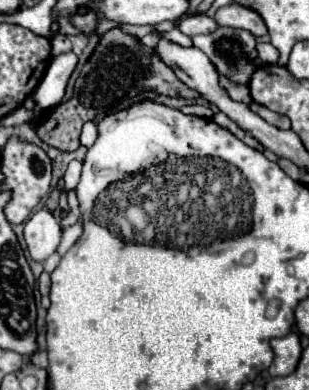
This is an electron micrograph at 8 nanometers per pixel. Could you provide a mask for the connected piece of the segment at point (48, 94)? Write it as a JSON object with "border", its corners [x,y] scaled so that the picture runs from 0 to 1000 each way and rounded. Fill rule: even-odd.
{"border":[[[204,136],[165,151],[126,223],[107,233],[100,254],[107,254],[107,305],[94,310],[100,321],[120,321],[120,305],[133,305],[146,295],[146,285],[172,269],[191,269],[210,249],[210,223],[217,208],[236,187],[249,167],[249,141],[243,136]]]}

